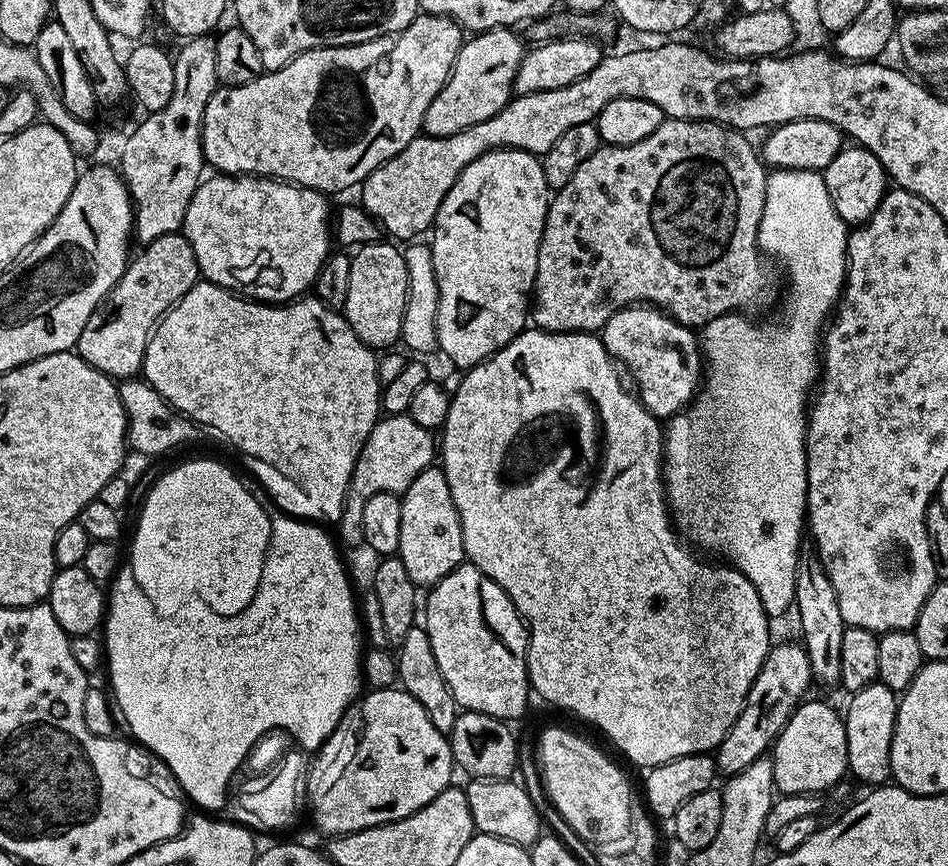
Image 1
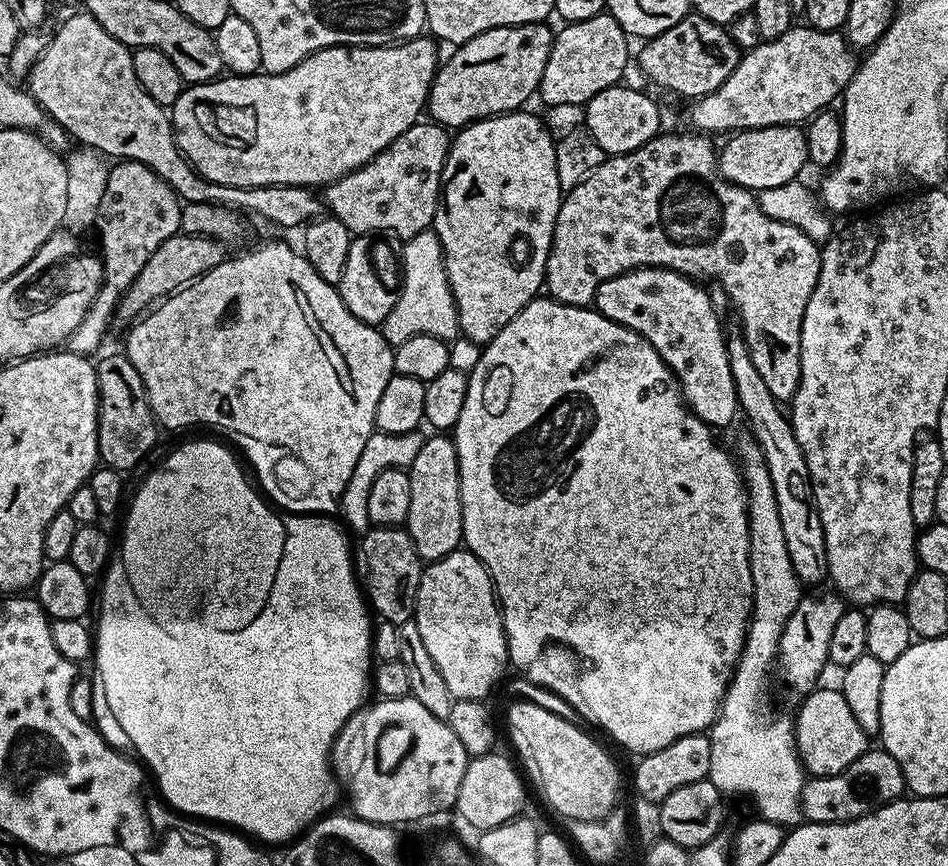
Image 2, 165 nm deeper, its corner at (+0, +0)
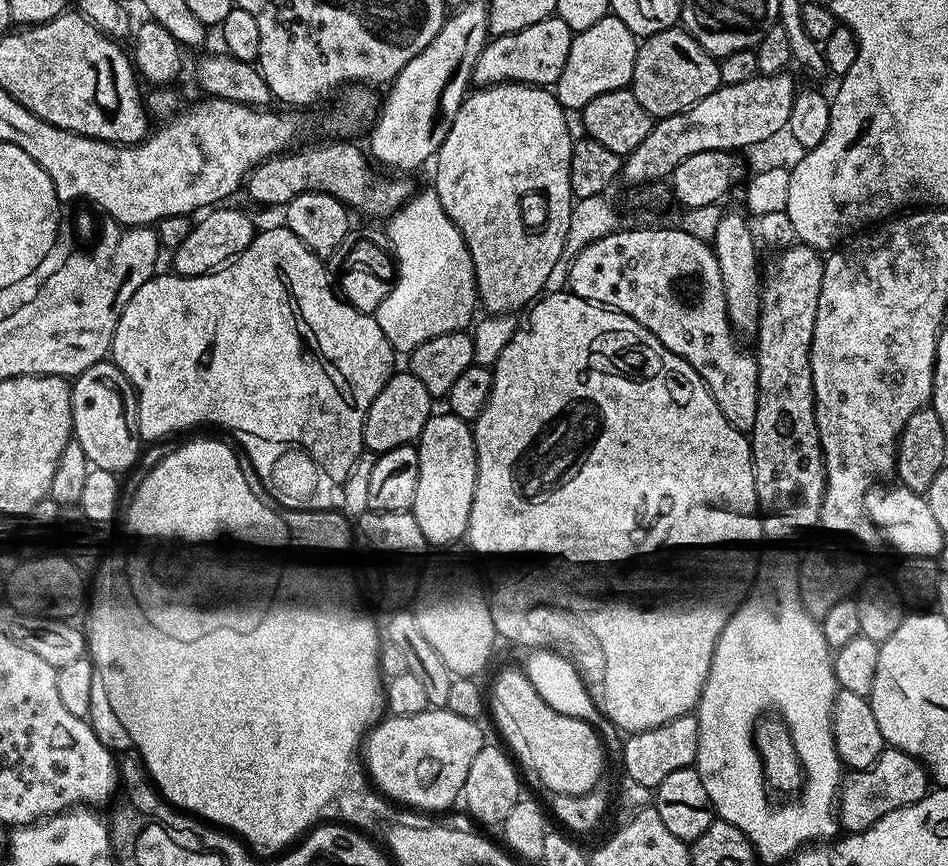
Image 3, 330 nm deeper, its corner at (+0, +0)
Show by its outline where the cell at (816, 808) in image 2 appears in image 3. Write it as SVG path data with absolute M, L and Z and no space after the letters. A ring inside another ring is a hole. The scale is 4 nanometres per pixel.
M885 747L883 754L876 759L869 768L858 768L849 771L840 781L840 795L838 797L838 824L845 833L861 832L878 818L890 814L890 810L898 810L902 806L910 806L922 798L926 798L930 791L930 777L924 764L918 762L910 754L897 748Z

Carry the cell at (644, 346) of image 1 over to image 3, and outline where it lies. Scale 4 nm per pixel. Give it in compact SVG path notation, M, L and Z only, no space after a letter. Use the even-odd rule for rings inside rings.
M624 228L590 242L581 250L568 272L566 288L578 298L615 308L650 330L650 334L654 334L654 338L658 338L666 350L678 354L678 358L686 361L700 375L714 402L718 402L718 410L726 414L728 421L739 432L751 433L754 418L758 414L760 393L756 357L749 353L747 356L736 345L738 337L726 314L722 270L719 269L711 243L694 238L694 235L683 233L682 230Z

